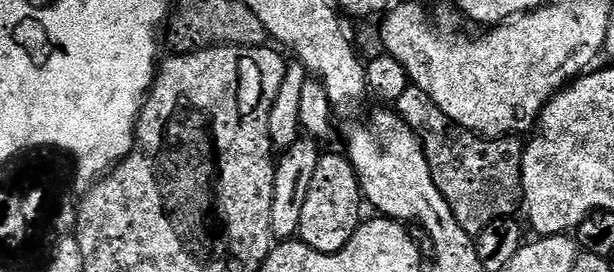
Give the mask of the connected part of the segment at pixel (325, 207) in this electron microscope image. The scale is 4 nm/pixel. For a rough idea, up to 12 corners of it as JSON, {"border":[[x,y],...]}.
{"border":[[321,155],[300,243],[340,252],[360,229],[360,180],[347,155]]}

